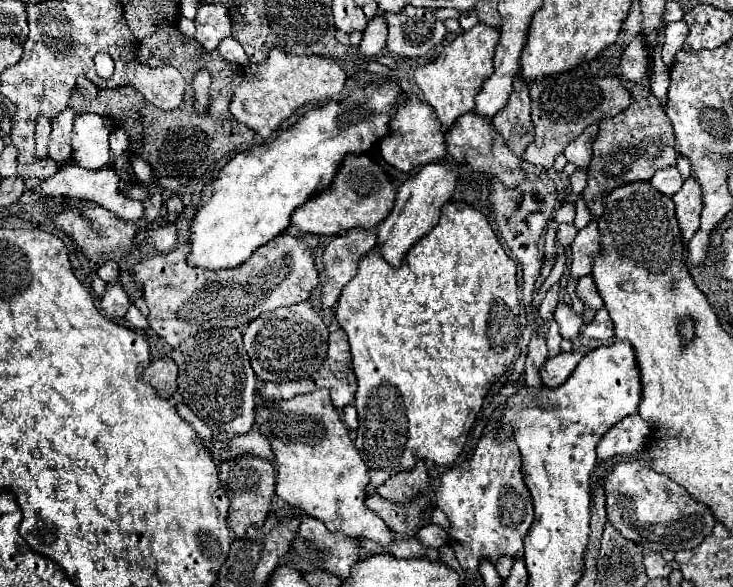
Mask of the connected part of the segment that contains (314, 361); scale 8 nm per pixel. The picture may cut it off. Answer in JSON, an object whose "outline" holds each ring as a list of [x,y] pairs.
{"outline":[[[303,301],[275,309],[271,313],[263,313],[263,317],[251,321],[243,333],[243,343],[249,353],[253,371],[261,381],[287,383],[309,379],[321,369],[329,349],[327,337],[329,329],[325,327],[321,313],[309,301]]]}

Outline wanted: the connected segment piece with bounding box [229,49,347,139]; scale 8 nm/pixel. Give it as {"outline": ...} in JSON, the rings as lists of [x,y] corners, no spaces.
{"outline":[[[273,49],[267,61],[249,65],[245,69],[245,77],[235,89],[231,101],[231,113],[239,119],[239,123],[251,127],[259,137],[271,137],[283,121],[287,121],[299,107],[309,101],[329,101],[343,91],[345,85],[345,71],[327,57],[311,55],[311,57],[297,57],[285,51]]]}

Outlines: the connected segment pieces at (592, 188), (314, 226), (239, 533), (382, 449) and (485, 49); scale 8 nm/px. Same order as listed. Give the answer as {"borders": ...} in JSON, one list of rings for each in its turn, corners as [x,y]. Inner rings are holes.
{"borders":[[[[641,85],[630,89],[631,104],[625,111],[601,123],[593,143],[593,159],[587,167],[587,187],[583,191],[587,207],[593,215],[603,213],[603,195],[627,181],[651,179],[655,171],[677,163],[675,133],[669,117],[661,111],[652,92]]],[[[349,153],[339,165],[329,193],[317,193],[307,203],[297,207],[291,215],[291,227],[303,233],[317,235],[337,235],[355,227],[373,227],[387,217],[387,211],[391,211],[393,201],[395,187],[389,181],[385,169],[379,163],[373,163],[367,155]]],[[[243,455],[243,457],[237,457],[235,461],[221,463],[219,481],[225,487],[225,493],[231,501],[229,527],[235,533],[235,537],[245,537],[251,525],[263,525],[263,521],[271,511],[271,499],[275,495],[275,481],[277,481],[275,467],[265,459]]],[[[463,201],[445,203],[439,223],[409,249],[405,261],[399,267],[387,265],[387,261],[381,257],[377,247],[373,247],[371,253],[365,253],[359,259],[357,275],[343,287],[341,297],[337,301],[335,319],[339,321],[341,329],[347,333],[351,353],[353,353],[353,369],[355,369],[357,385],[359,385],[359,389],[355,393],[355,407],[359,411],[359,429],[357,429],[355,447],[359,447],[359,451],[363,453],[363,461],[367,461],[367,465],[369,465],[369,477],[371,477],[369,489],[367,489],[369,495],[373,495],[375,489],[393,473],[411,469],[417,459],[433,459],[437,465],[451,465],[463,451],[469,429],[473,427],[473,423],[477,419],[477,411],[481,411],[481,405],[483,405],[491,385],[497,383],[499,377],[513,367],[515,357],[517,357],[517,343],[519,343],[519,335],[521,335],[521,315],[519,315],[520,299],[517,292],[516,272],[515,261],[503,251],[499,239],[495,237],[493,227],[487,223],[487,217]]],[[[479,23],[457,35],[451,43],[445,43],[441,55],[433,63],[415,71],[415,81],[425,95],[425,101],[435,109],[437,119],[445,129],[449,129],[459,115],[475,109],[475,95],[481,91],[483,81],[493,73],[493,51],[497,41],[499,29]]]]}

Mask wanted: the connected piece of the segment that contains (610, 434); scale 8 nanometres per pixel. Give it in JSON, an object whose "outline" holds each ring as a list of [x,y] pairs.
{"outline":[[[637,413],[615,423],[599,441],[597,457],[599,461],[607,461],[615,455],[633,455],[643,451],[649,441],[653,425],[643,421]]]}

